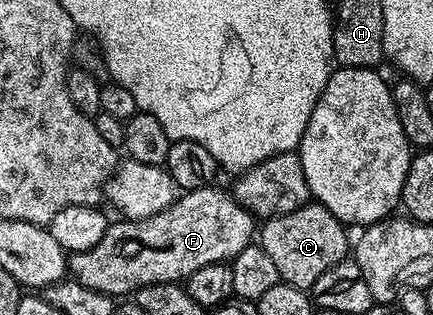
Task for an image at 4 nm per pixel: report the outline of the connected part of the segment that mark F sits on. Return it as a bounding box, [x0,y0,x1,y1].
[68,185,256,299]

